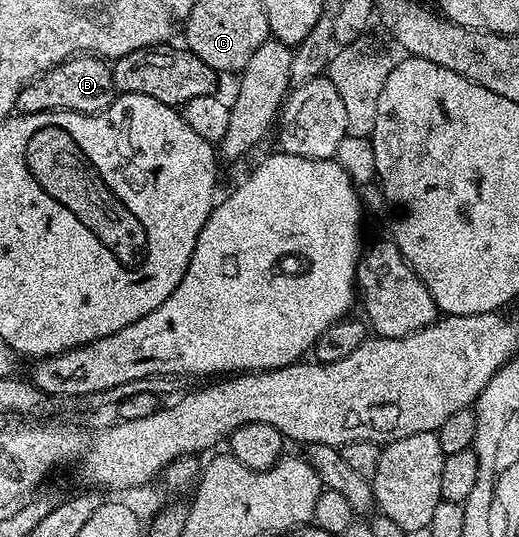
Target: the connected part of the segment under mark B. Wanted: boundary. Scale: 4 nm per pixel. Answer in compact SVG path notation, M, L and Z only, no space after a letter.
M78 54L56 64L44 76L25 87L17 99L16 111L21 114L50 110L96 114L104 112L114 99L112 67L100 56Z

